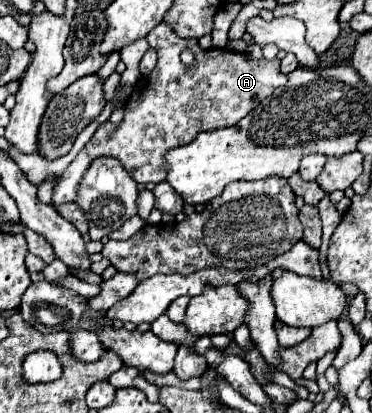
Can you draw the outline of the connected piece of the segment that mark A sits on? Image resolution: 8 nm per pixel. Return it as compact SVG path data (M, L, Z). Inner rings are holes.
M164 21L158 27L154 27L146 39L148 39L150 47L158 53L158 65L156 65L156 69L150 75L140 77L138 83L134 85L134 91L132 91L132 95L128 97L128 101L124 105L126 115L124 115L122 125L116 127L110 121L106 121L104 125L100 125L96 129L94 137L86 143L86 147L70 163L70 167L58 179L58 185L56 185L54 197L52 197L52 205L62 205L62 203L74 201L76 199L76 187L78 187L84 171L90 167L90 163L96 157L102 157L102 155L120 159L122 165L124 165L124 169L132 175L132 179L136 183L144 183L146 185L146 183L162 183L162 181L166 181L166 161L164 161L166 151L190 143L202 131L214 131L214 129L220 129L220 127L232 127L232 125L236 125L262 99L270 97L270 93L274 93L274 89L286 85L286 75L280 73L280 61L278 59L272 59L272 61L268 61L268 59L254 61L248 55L234 53L230 49L208 49L208 51L204 51L204 49L200 49L200 45L198 45L196 39L182 39L182 37L178 37ZM186 47L190 47L192 53L194 53L194 57L196 57L194 65L190 65L190 67L182 65L182 61L180 61L180 53Z

